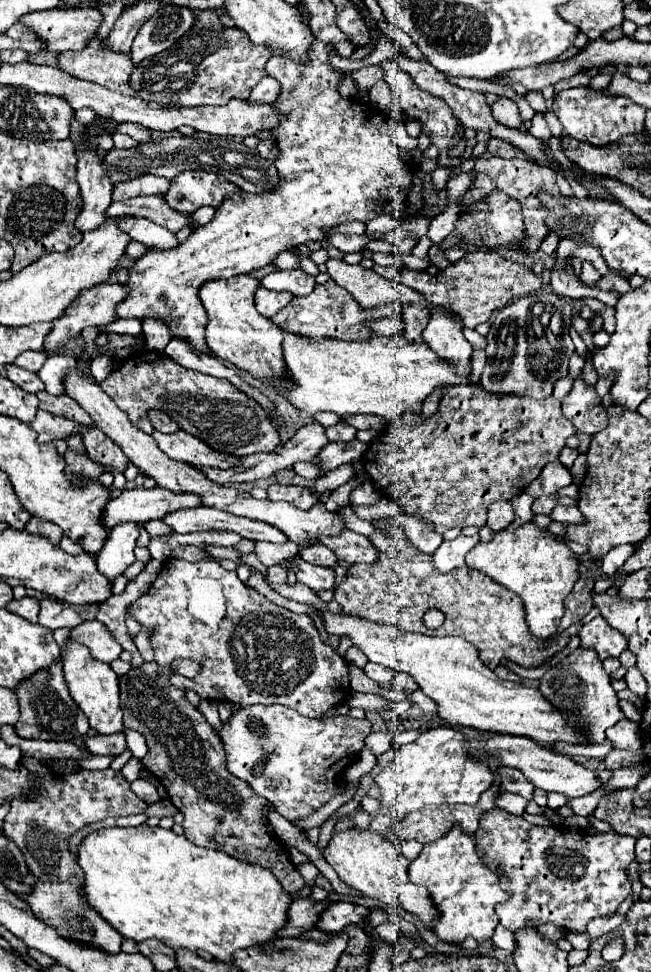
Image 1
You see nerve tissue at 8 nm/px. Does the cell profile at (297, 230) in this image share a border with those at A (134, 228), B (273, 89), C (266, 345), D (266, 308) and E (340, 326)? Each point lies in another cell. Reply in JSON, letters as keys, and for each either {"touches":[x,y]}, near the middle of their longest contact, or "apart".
{"A":{"touches":[165,249]},"B":{"touches":[278,82]},"C":{"touches":[204,307]},"D":"apart","E":"apart"}

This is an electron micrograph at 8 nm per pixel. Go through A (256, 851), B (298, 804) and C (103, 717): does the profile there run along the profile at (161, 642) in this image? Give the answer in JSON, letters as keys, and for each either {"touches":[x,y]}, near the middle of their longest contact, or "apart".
{"A":{"touches":[173,684]},"B":{"touches":[286,706]},"C":"apart"}

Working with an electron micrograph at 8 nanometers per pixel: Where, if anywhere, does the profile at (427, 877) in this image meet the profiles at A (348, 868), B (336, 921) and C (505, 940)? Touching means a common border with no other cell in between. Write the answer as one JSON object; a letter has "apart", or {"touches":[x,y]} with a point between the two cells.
{"A":{"touches":[427,893]},"B":"apart","C":{"touches":[494,931]}}

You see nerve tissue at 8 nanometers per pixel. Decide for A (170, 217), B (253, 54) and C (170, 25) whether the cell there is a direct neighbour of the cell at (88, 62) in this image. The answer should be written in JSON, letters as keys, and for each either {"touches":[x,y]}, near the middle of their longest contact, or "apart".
{"A":"apart","B":{"touches":[128,80]},"C":{"touches":[131,57]}}

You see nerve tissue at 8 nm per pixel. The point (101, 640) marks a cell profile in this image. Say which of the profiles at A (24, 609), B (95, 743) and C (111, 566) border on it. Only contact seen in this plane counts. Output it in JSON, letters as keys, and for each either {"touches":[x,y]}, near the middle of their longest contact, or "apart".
{"A":"apart","B":"apart","C":"apart"}

